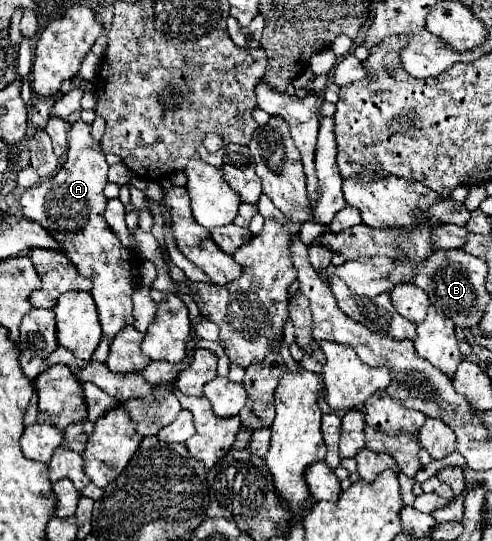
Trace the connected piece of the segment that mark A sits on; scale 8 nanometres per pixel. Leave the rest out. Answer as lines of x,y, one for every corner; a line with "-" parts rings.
77,120
71,126
71,130
69,130
69,150
67,150
67,160
65,160
63,168
53,178
43,180
43,182
35,184
33,188
27,188
21,196
21,200
19,200
19,206
21,206
21,214
25,218
45,226
45,230
49,230
49,234
53,234
53,240
63,248
63,252
77,266
77,270
83,276
91,278
91,282
93,282
91,296
97,304
103,336
113,338
125,326
135,324
131,296
133,296
135,288
139,288
139,280
141,280
139,278
139,266
137,266
139,254
137,254
135,248
125,248
121,244
121,240
117,238
117,234
105,222
103,214
105,214
107,198
103,194
103,188
107,184
107,162
105,162
105,154
103,154
99,142
95,142
89,132
91,132
91,126
85,124
83,120

